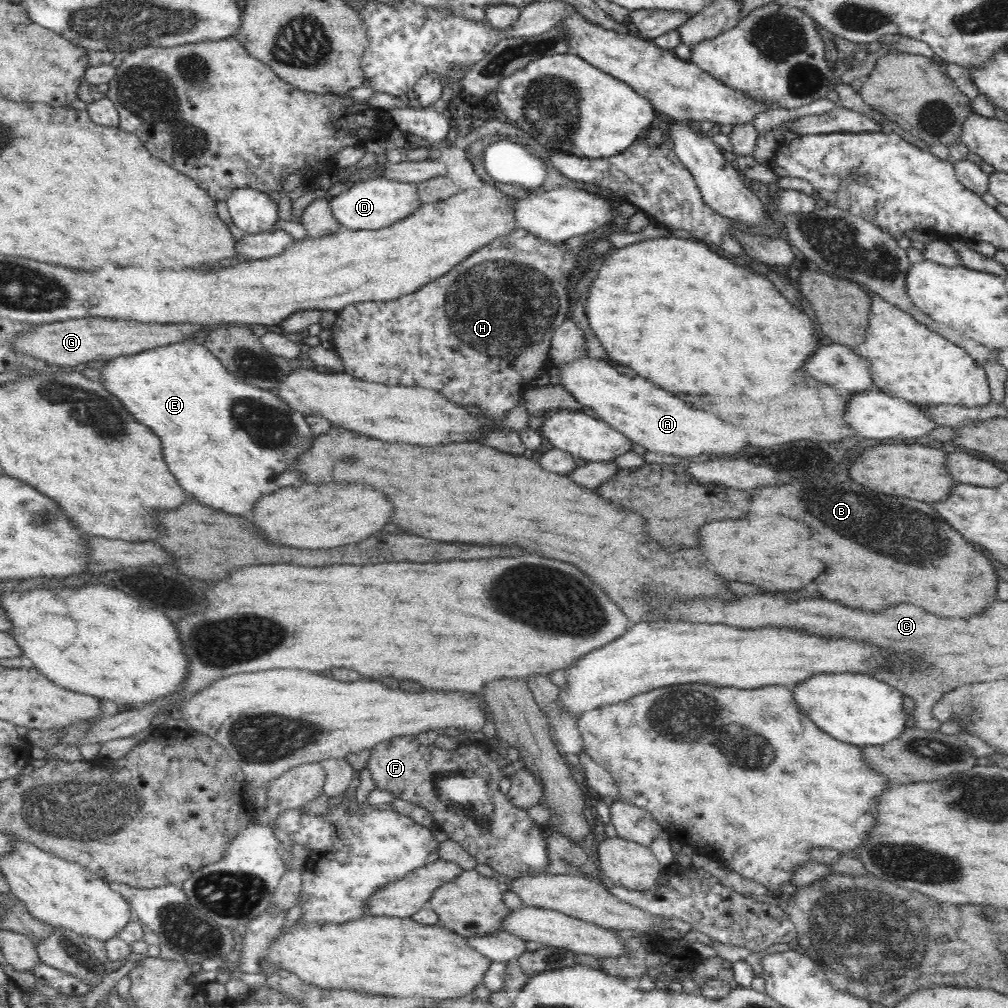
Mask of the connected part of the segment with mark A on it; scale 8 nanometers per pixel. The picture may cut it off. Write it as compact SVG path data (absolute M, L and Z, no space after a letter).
M585 355L570 362L552 364L552 367L558 370L558 385L583 406L590 406L608 426L647 450L682 458L697 457L702 452L732 456L746 448L746 430L726 424L708 412L698 412L641 376L629 378L618 373L609 360Z

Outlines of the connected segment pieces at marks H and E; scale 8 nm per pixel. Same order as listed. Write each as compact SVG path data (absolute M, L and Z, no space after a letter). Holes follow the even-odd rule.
M517 227L512 232L498 236L492 242L474 250L468 258L464 258L462 262L452 266L452 270L448 270L448 273L442 274L436 280L426 282L424 286L410 294L404 294L394 300L356 302L337 311L336 319L328 331L330 336L334 336L332 338L333 350L342 358L345 373L360 380L377 382L389 387L409 386L436 390L455 405L472 409L479 416L486 417L490 421L503 422L509 410L520 404L528 382L534 380L542 370L546 370L547 361L550 359L552 332L569 318L570 294L566 291L566 284L576 268L578 268L578 254L572 254L570 250L562 249L559 243L548 243L538 239L526 229ZM508 362L512 362L513 365L508 367Z
M190 334L168 346L154 346L138 354L106 360L99 370L104 389L126 407L132 417L148 427L162 443L162 456L180 487L206 506L230 514L246 514L262 494L278 488L302 484L296 470L290 468L296 454L310 448L312 432L302 414L286 405L273 391L246 383L232 375L200 341Z

